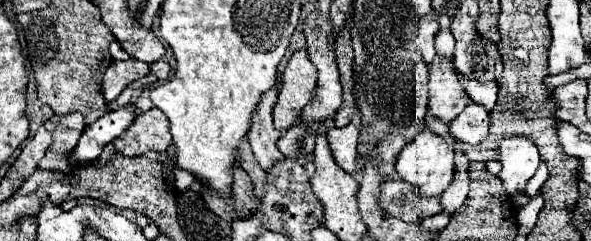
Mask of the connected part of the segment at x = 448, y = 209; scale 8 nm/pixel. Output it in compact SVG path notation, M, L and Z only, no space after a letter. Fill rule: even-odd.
M455 146L455 166L457 166L455 178L449 184L449 188L441 194L443 212L449 214L449 216L455 216L455 212L465 202L467 192L469 192L469 176L467 176L467 164L469 164L469 160L461 152L463 152L463 148L461 146Z

